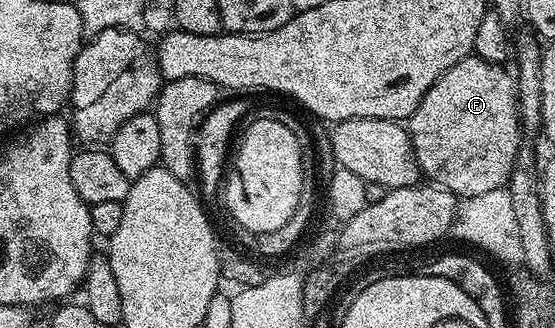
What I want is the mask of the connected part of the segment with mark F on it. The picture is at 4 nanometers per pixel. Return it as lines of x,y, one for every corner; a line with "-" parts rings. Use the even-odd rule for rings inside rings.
476,56
459,60
423,96
419,108
407,119
409,139
415,148
422,175
432,185
449,190
462,199
480,196
508,183
517,162
517,151
523,145
521,119
517,117
517,84
504,65
488,62

